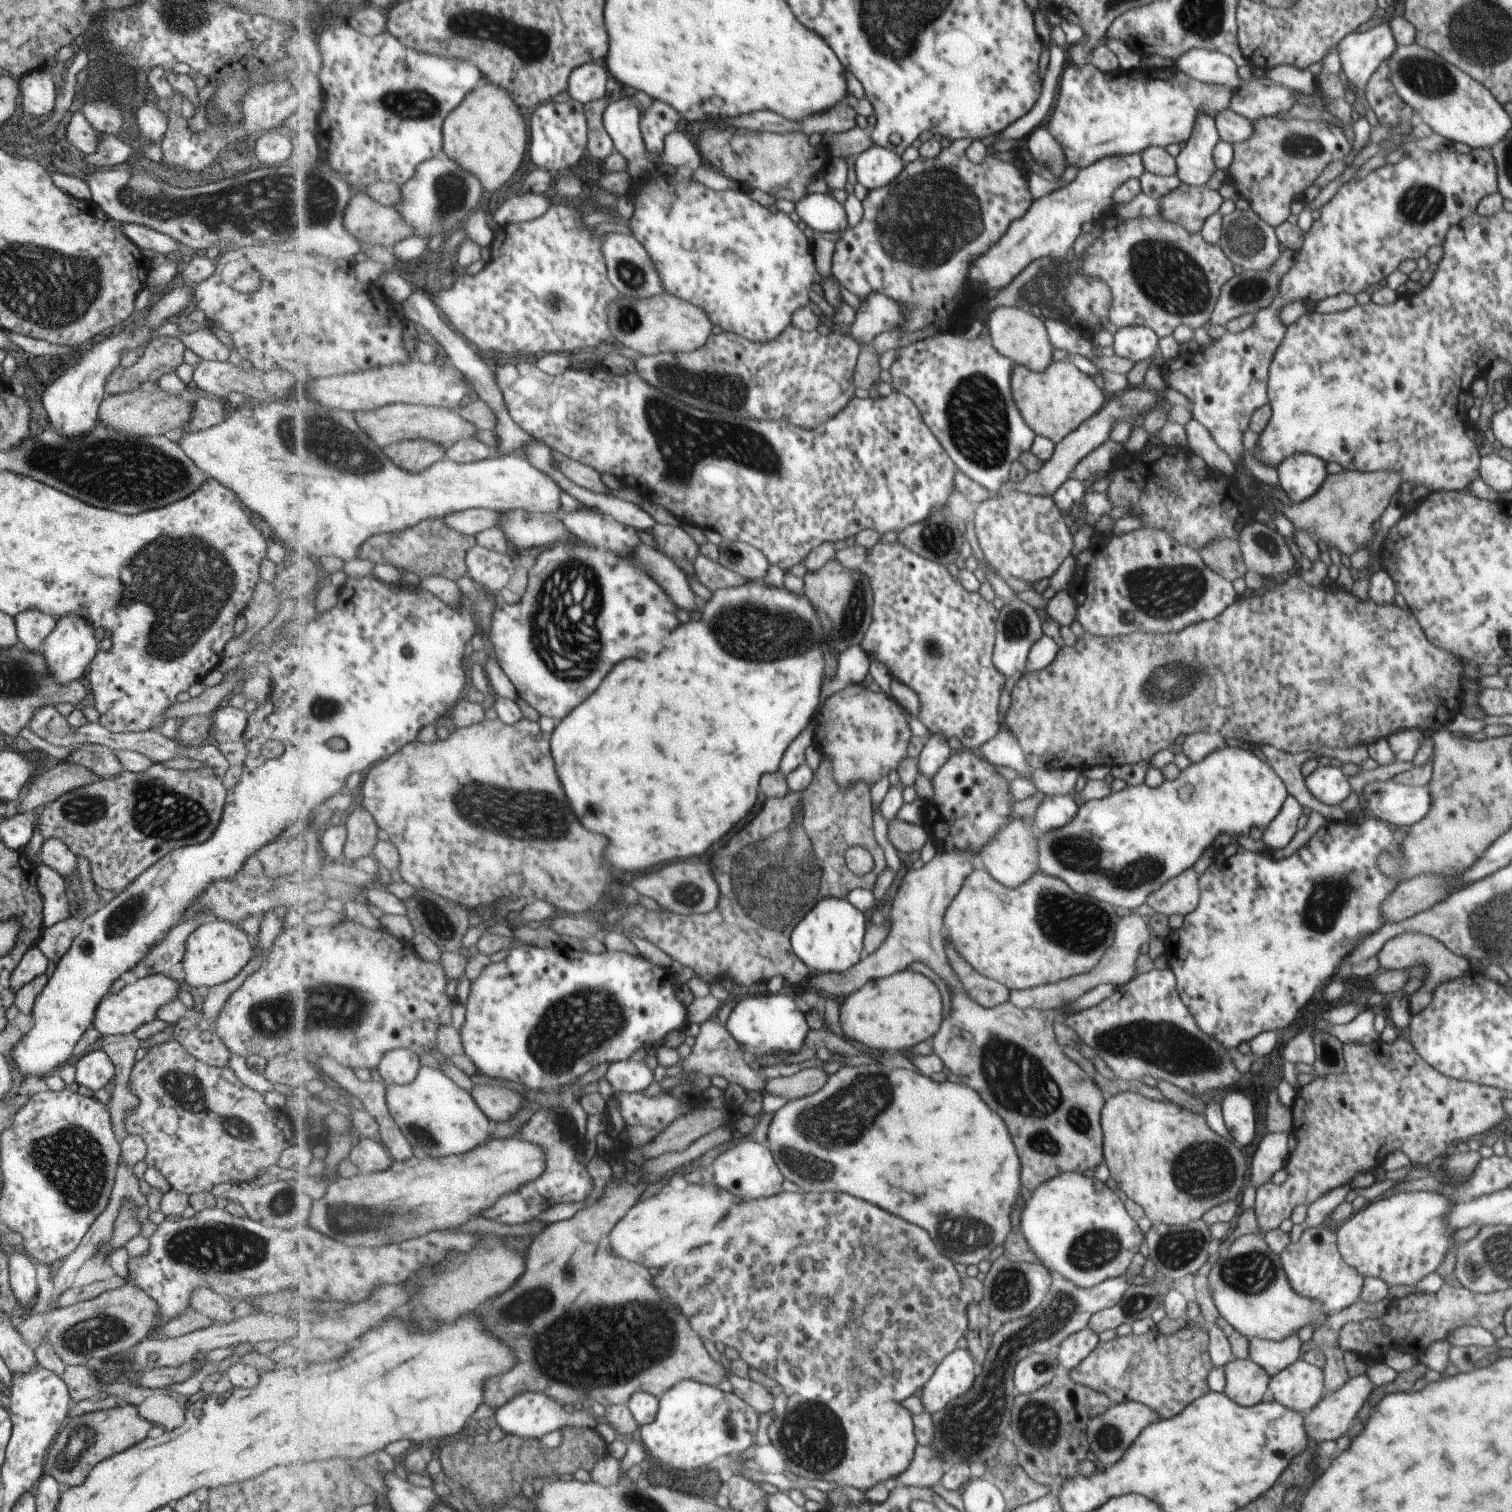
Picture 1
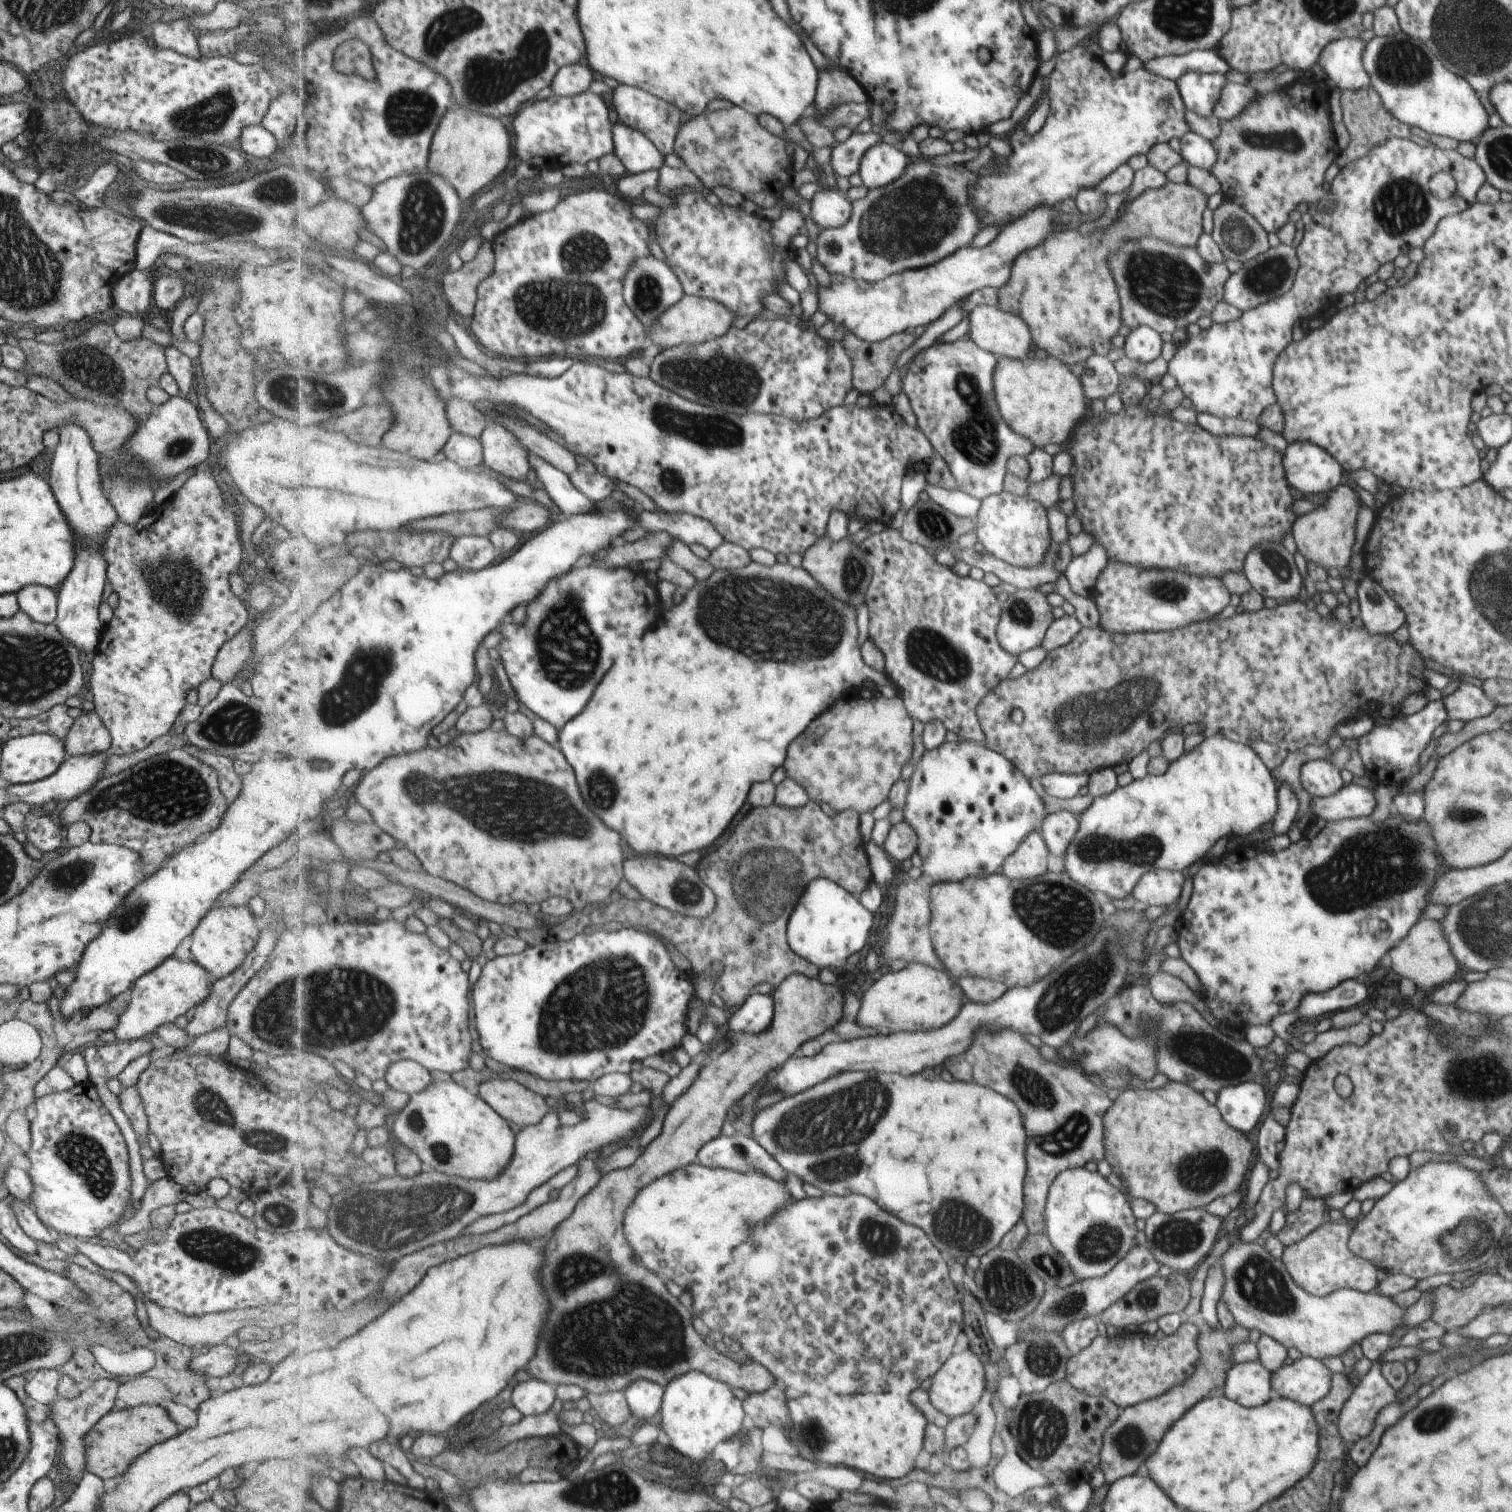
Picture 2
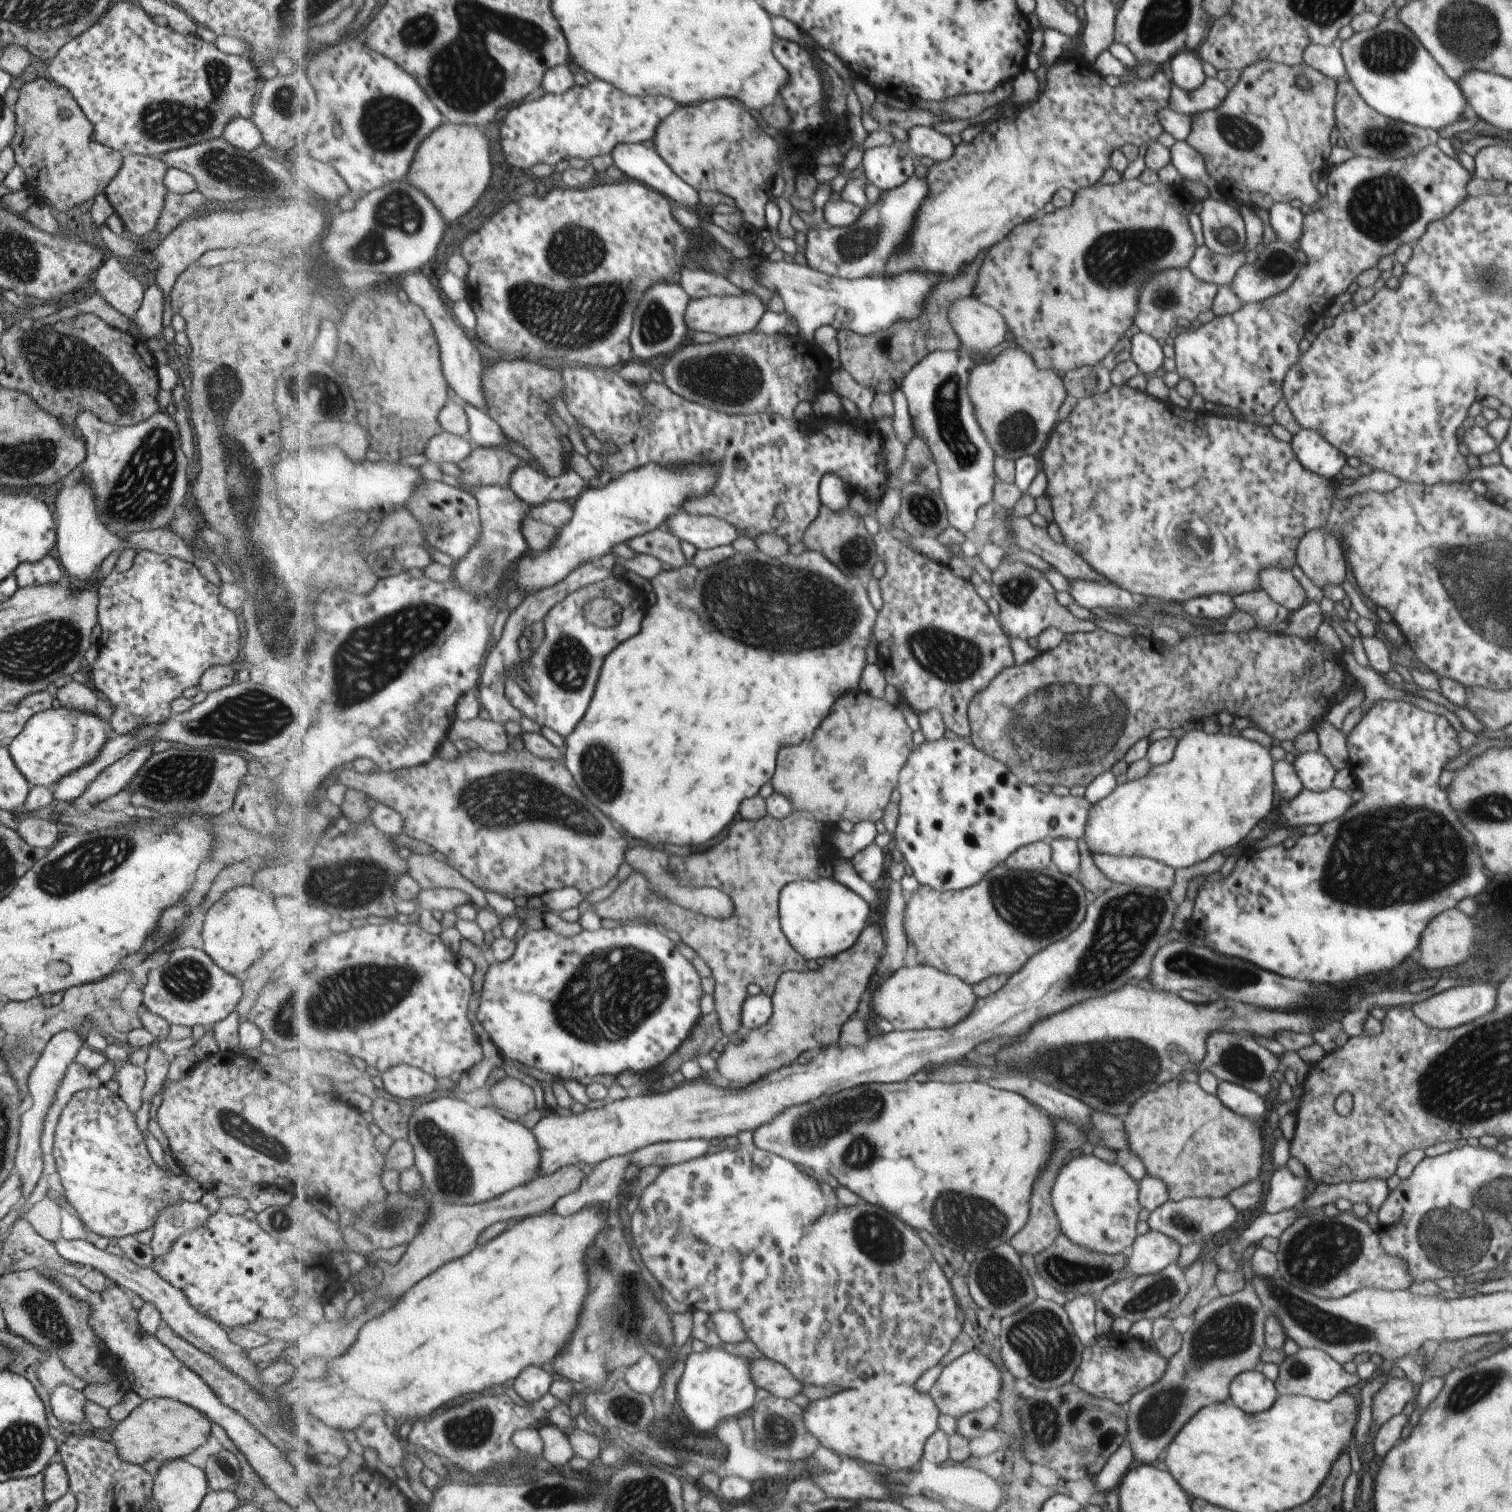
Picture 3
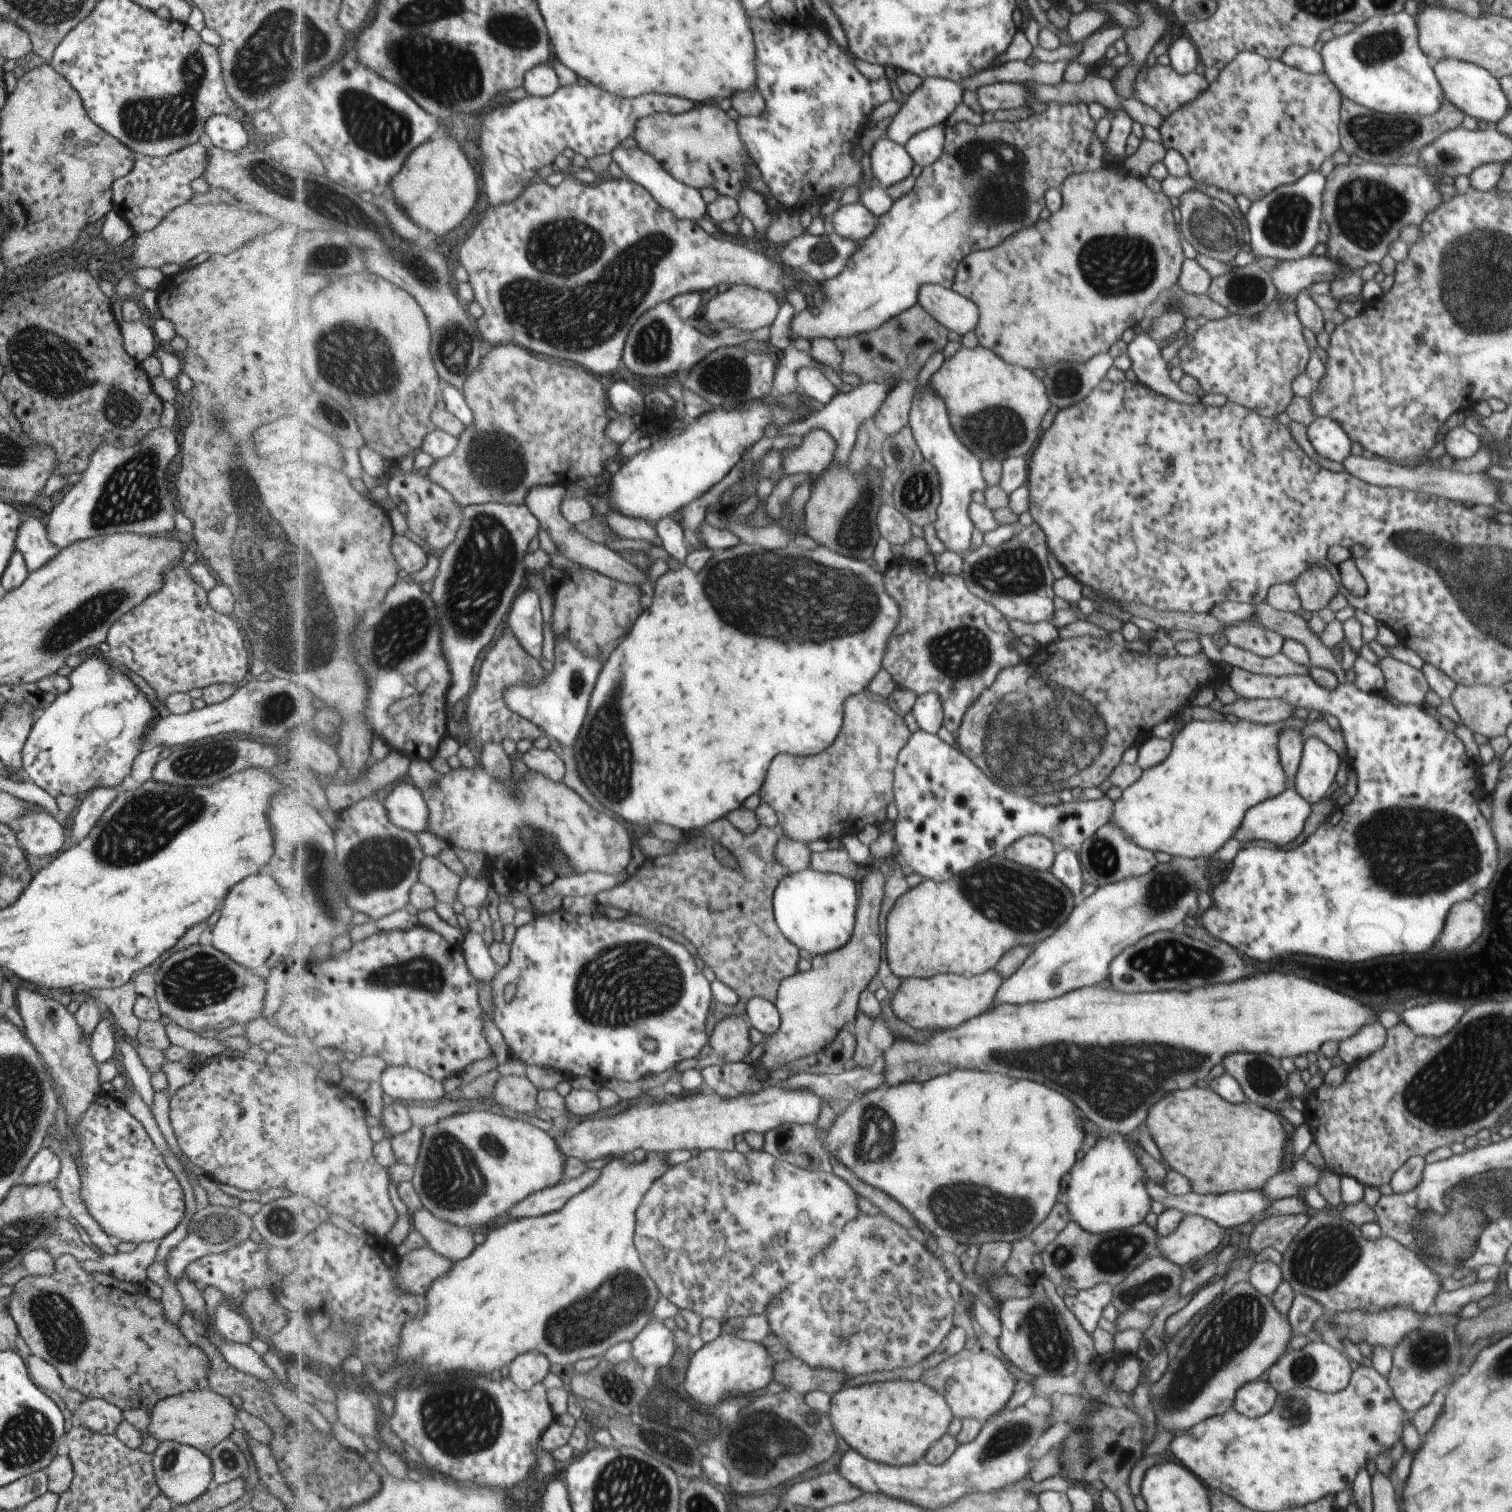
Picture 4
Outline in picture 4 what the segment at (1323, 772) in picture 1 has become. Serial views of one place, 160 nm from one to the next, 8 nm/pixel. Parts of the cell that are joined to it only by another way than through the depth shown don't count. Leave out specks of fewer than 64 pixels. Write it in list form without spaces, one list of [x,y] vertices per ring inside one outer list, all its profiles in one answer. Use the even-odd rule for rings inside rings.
[[[1308,736],[1302,743],[1302,751],[1291,788],[1305,800],[1315,804],[1321,800],[1333,784],[1339,758],[1320,738]]]

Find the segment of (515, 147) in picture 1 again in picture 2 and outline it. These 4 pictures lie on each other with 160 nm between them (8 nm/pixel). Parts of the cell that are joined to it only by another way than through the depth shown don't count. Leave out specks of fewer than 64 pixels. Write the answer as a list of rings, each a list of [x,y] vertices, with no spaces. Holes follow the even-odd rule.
[[[457,104],[447,112],[435,134],[429,172],[443,176],[455,186],[461,200],[467,201],[477,192],[482,192],[509,166],[511,146],[511,134],[499,118]]]

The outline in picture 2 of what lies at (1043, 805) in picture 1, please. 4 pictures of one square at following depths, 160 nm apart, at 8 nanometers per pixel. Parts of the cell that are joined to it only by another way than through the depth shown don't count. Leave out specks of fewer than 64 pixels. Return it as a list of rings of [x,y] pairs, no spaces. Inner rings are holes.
[[[1060,810],[1046,816],[1042,821],[1039,833],[1048,852],[1057,858],[1063,858],[1077,829],[1077,816]]]

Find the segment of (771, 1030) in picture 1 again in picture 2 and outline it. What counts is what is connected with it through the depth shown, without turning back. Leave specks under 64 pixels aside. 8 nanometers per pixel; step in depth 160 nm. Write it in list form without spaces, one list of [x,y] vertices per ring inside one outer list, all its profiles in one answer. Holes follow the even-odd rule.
[[[753,993],[730,1017],[729,1028],[733,1032],[759,1034],[773,1022],[774,1012],[774,996],[771,993]]]

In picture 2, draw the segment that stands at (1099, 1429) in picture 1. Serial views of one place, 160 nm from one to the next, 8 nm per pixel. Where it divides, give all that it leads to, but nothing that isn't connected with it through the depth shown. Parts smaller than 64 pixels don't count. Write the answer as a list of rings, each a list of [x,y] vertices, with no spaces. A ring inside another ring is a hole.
[[[1235,1323],[1231,1326],[1231,1330],[1223,1330],[1221,1325],[1217,1326],[1215,1330],[1211,1330],[1211,1328],[1199,1330],[1197,1350],[1201,1356],[1195,1366],[1195,1372],[1187,1378],[1187,1382],[1183,1381],[1159,1396],[1121,1409],[1120,1415],[1102,1434],[1099,1468],[1108,1485],[1119,1477],[1132,1475],[1141,1464],[1145,1464],[1158,1448],[1158,1442],[1162,1440],[1166,1430],[1175,1421],[1178,1421],[1187,1409],[1191,1409],[1191,1406],[1194,1406],[1195,1402],[1199,1402],[1201,1398],[1209,1396],[1213,1390],[1222,1388],[1226,1371],[1233,1366],[1231,1348],[1234,1348],[1233,1344],[1246,1342],[1247,1336],[1249,1336],[1249,1332],[1243,1326]]]

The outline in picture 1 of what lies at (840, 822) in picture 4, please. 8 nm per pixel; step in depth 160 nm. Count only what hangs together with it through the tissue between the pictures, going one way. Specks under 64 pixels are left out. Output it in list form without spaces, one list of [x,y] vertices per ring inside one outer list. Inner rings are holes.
[[[860,684],[848,686],[828,697],[816,718],[816,742],[813,744],[832,768],[834,778],[843,785],[862,783],[871,787],[900,767],[907,758],[907,746],[913,738],[910,715],[885,692],[873,692]]]

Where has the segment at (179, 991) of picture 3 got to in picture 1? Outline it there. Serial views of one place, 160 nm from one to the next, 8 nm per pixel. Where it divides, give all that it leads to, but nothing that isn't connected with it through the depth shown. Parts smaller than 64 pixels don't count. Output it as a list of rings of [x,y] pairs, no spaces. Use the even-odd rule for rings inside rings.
[[[151,973],[139,978],[136,982],[125,985],[116,994],[107,993],[97,1005],[91,1029],[103,1037],[128,1035],[135,1032],[141,1024],[155,1019],[156,1012],[163,1005],[178,1001],[177,994],[181,991],[179,983],[179,980],[171,979],[168,973],[167,975]]]

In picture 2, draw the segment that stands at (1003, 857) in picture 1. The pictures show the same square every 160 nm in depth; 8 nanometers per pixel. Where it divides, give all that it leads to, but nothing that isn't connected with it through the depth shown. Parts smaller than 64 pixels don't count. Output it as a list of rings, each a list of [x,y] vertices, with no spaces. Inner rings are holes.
[[[1032,831],[1003,861],[1000,870],[1007,878],[1032,879],[1047,871],[1047,847],[1037,831]]]

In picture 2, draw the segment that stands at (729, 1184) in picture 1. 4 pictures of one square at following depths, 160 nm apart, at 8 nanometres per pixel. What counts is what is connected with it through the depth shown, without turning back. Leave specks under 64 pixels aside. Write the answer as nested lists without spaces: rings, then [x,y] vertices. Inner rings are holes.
[[[738,1133],[732,1137],[719,1135],[699,1150],[698,1161],[708,1167],[723,1167],[740,1171],[759,1171],[787,1180],[787,1171],[751,1134]]]

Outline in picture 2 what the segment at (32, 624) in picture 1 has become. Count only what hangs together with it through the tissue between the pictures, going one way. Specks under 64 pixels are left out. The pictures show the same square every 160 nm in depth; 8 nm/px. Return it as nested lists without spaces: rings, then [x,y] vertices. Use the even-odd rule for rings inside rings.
[[[30,584],[16,592],[18,608],[38,623],[53,623],[56,615],[58,591],[46,586]]]

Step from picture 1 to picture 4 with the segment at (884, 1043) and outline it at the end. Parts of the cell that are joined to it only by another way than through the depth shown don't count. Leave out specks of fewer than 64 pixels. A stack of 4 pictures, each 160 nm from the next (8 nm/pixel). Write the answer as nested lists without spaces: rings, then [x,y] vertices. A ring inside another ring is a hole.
[[[994,968],[972,977],[953,973],[934,975],[930,979],[913,977],[904,980],[895,996],[891,996],[891,1010],[900,1020],[915,1028],[935,1028],[936,1031],[955,1028],[985,1013],[995,1000],[1002,982],[1005,980]]]

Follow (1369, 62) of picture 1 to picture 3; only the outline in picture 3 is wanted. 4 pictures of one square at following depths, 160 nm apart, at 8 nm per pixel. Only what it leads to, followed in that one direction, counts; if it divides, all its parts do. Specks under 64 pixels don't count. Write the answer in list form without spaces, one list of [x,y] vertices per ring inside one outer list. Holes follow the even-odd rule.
[[[1337,43],[1331,45],[1307,45],[1302,52],[1303,64],[1337,81],[1345,79],[1345,67]]]

